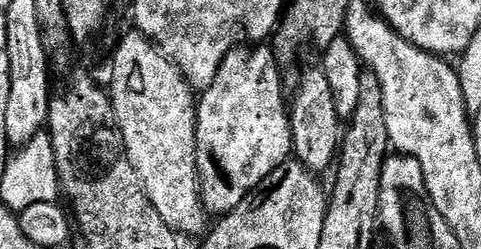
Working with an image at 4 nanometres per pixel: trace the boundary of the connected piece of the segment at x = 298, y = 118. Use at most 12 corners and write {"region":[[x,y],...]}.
{"region":[[323,65],[290,98],[295,161],[317,176],[340,152],[342,119]]}

